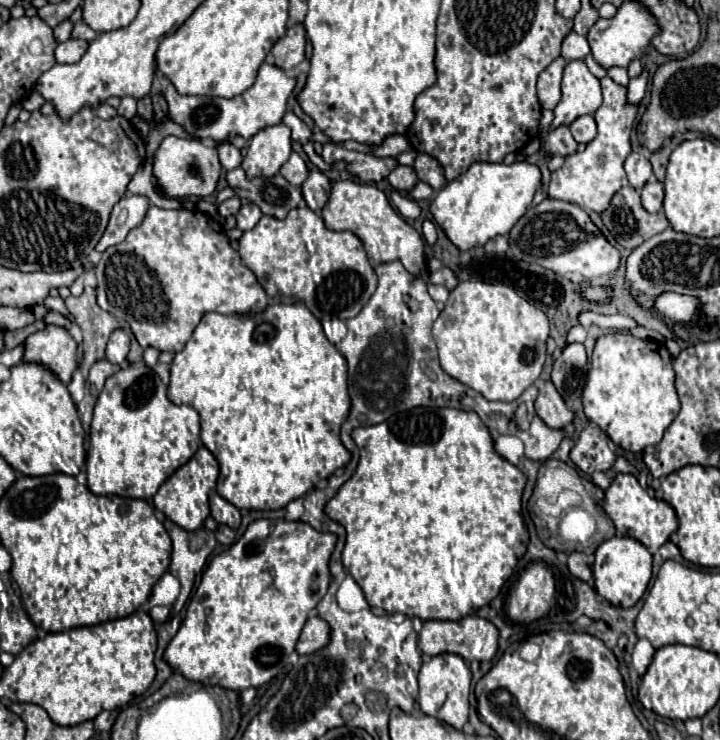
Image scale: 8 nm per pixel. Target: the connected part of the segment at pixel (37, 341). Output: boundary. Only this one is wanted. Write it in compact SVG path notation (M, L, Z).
M46 325L46 329L32 333L24 341L22 363L40 363L48 367L62 383L68 383L78 367L76 341L66 329Z

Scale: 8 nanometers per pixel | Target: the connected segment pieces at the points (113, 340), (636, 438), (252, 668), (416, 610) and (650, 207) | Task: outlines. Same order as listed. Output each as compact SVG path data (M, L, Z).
M114 329L110 339L108 339L108 347L106 347L106 359L110 363L124 363L126 355L130 351L130 337L126 331L122 329Z
M608 333L602 335L596 341L592 359L590 359L590 371L588 381L582 393L582 405L588 421L596 423L600 429L604 429L610 439L622 447L624 451L644 451L646 447L658 445L666 427L674 421L674 417L680 411L678 393L674 389L674 369L672 369L672 357L668 349L656 341L642 341L632 337L630 333Z
M258 519L224 553L206 567L196 593L190 599L186 617L164 651L164 659L190 681L220 685L242 691L272 681L294 653L300 631L310 611L328 591L328 559L336 547L336 535L320 533L308 523L288 519Z
M416 407L404 413L394 415L392 419L370 425L370 427L358 427L352 431L352 439L360 447L360 463L356 473L338 489L338 493L328 501L326 513L342 523L346 527L346 547L342 551L342 563L348 569L348 573L354 577L354 581L362 587L370 607L386 609L388 613L402 613L406 617L420 617L422 621L428 619L448 619L458 621L460 617L466 617L470 611L476 611L484 605L488 605L502 589L506 579L512 575L518 559L526 553L528 547L528 531L524 527L522 519L522 491L526 485L524 473L508 463L506 459L500 459L496 455L496 449L492 447L492 435L488 427L482 423L482 419L474 411L462 411L452 407Z
M648 181L644 185L644 189L640 191L642 195L642 205L648 213L656 213L662 211L662 203L664 203L664 185L660 181Z

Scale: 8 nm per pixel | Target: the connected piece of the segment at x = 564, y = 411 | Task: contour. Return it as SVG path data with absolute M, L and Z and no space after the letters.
M550 381L540 385L540 393L534 407L538 417L552 429L564 429L574 419L574 411L568 409L568 405L564 403L564 399Z

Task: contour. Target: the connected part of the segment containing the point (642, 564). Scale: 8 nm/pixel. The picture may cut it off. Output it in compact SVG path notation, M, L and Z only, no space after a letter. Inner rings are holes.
M612 537L596 549L596 561L592 565L594 587L598 595L610 601L614 607L632 607L636 605L652 577L653 556L650 551L632 537Z

